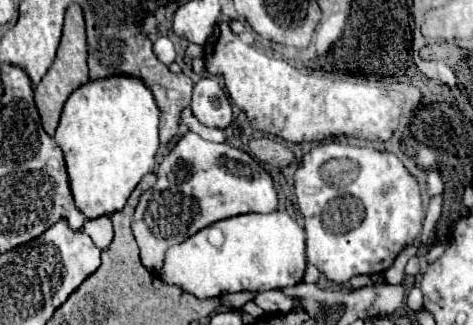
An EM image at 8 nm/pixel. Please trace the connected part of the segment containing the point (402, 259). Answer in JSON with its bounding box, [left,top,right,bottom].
[384,245,418,285]

